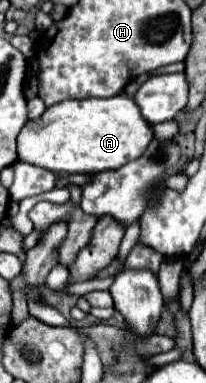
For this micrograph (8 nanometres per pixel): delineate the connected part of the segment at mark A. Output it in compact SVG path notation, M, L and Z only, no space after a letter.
M123 92L113 98L65 100L51 106L39 120L29 120L21 128L17 152L19 160L47 168L55 174L99 174L137 160L151 140L151 124L141 116L135 100Z

